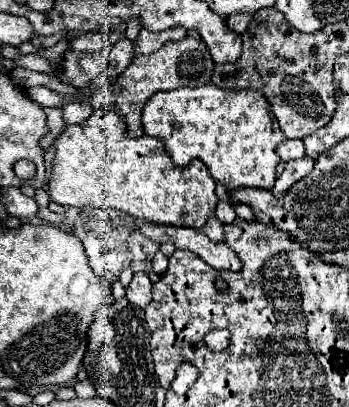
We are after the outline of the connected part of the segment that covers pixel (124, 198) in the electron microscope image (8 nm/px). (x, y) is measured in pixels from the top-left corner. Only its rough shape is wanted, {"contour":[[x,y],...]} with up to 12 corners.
{"contour":[[95,110],[55,140],[49,194],[145,222],[203,228],[203,160]]}

